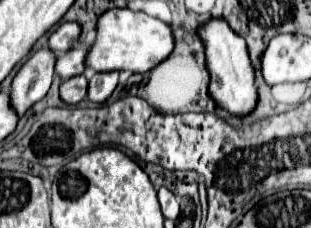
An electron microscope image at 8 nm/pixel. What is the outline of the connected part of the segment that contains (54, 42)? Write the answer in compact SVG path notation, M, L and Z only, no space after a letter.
M64 22L52 36L50 36L50 42L48 46L54 50L54 52L66 52L72 48L72 42L80 36L82 32L82 26L78 22Z

